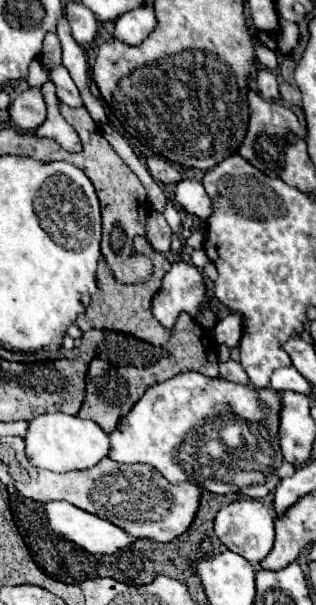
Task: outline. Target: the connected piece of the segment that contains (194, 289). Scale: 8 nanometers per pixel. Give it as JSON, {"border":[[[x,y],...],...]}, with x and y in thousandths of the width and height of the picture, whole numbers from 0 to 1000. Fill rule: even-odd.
{"border":[[[592,431],[547,435],[503,484],[484,491],[491,527],[503,527],[516,540],[541,544],[573,517],[623,524],[649,507],[693,524],[693,511],[661,498],[642,451]]]}

